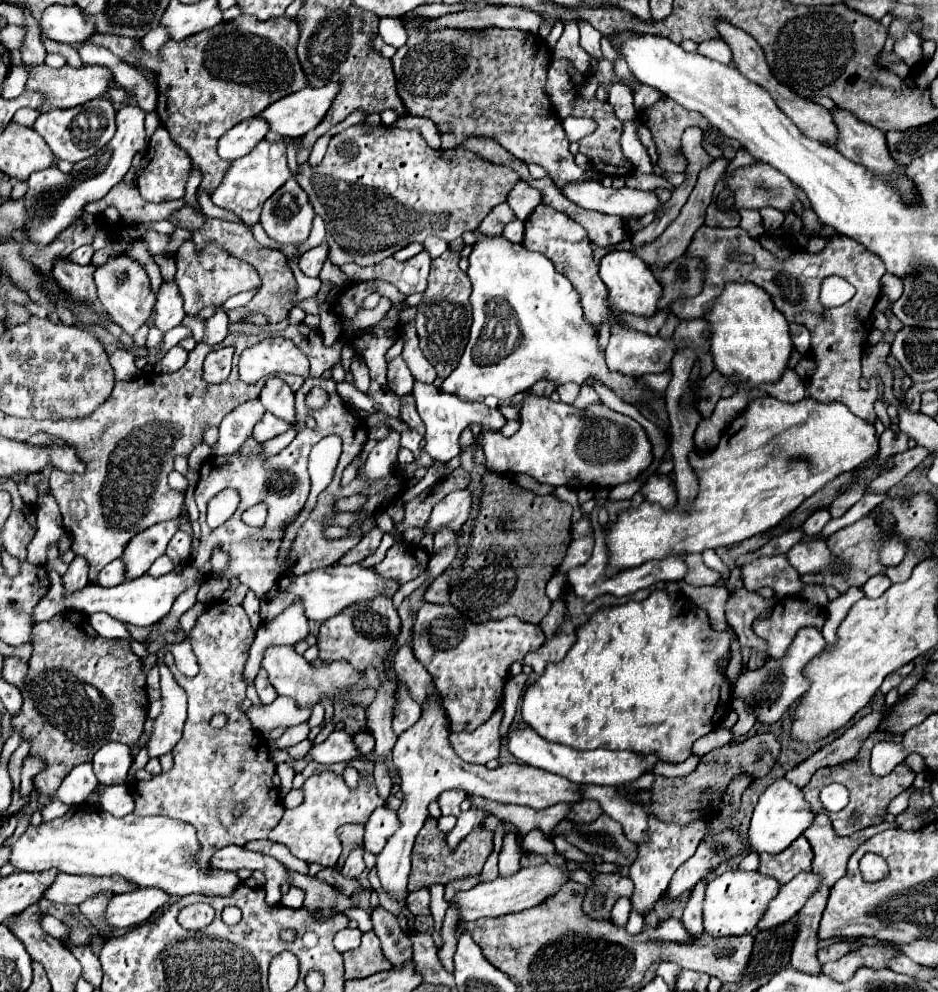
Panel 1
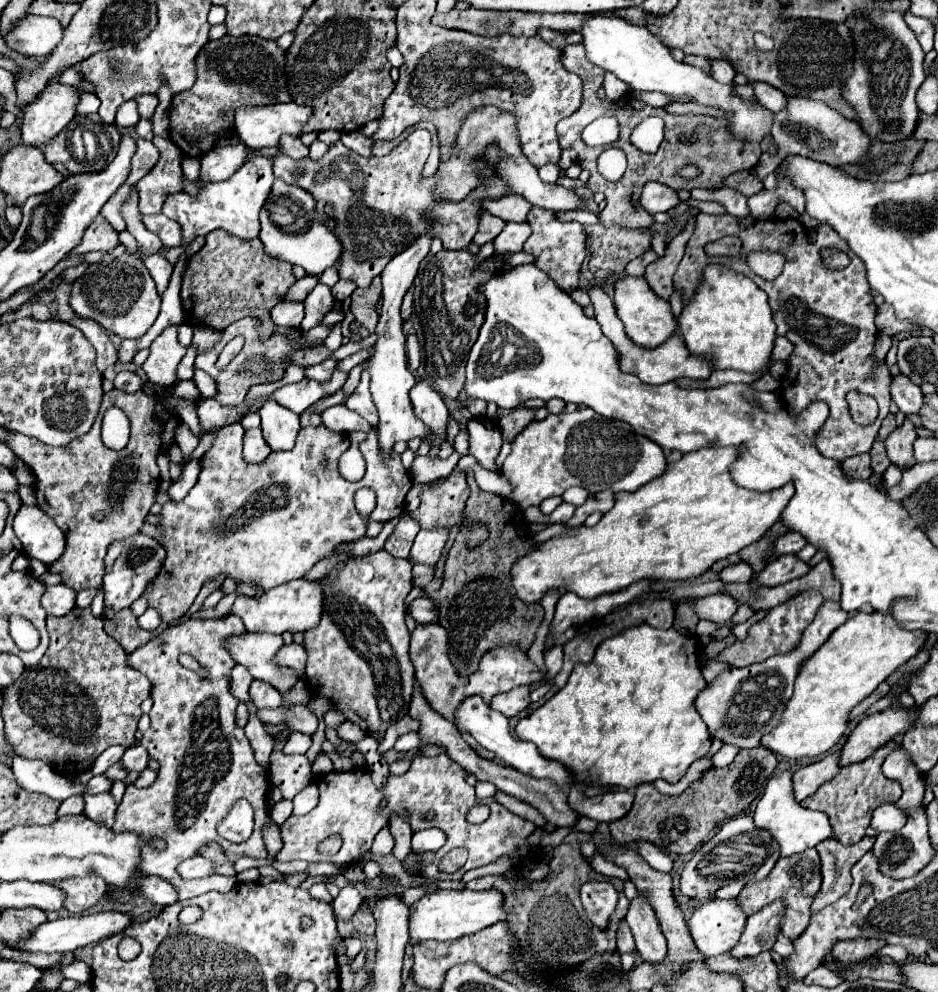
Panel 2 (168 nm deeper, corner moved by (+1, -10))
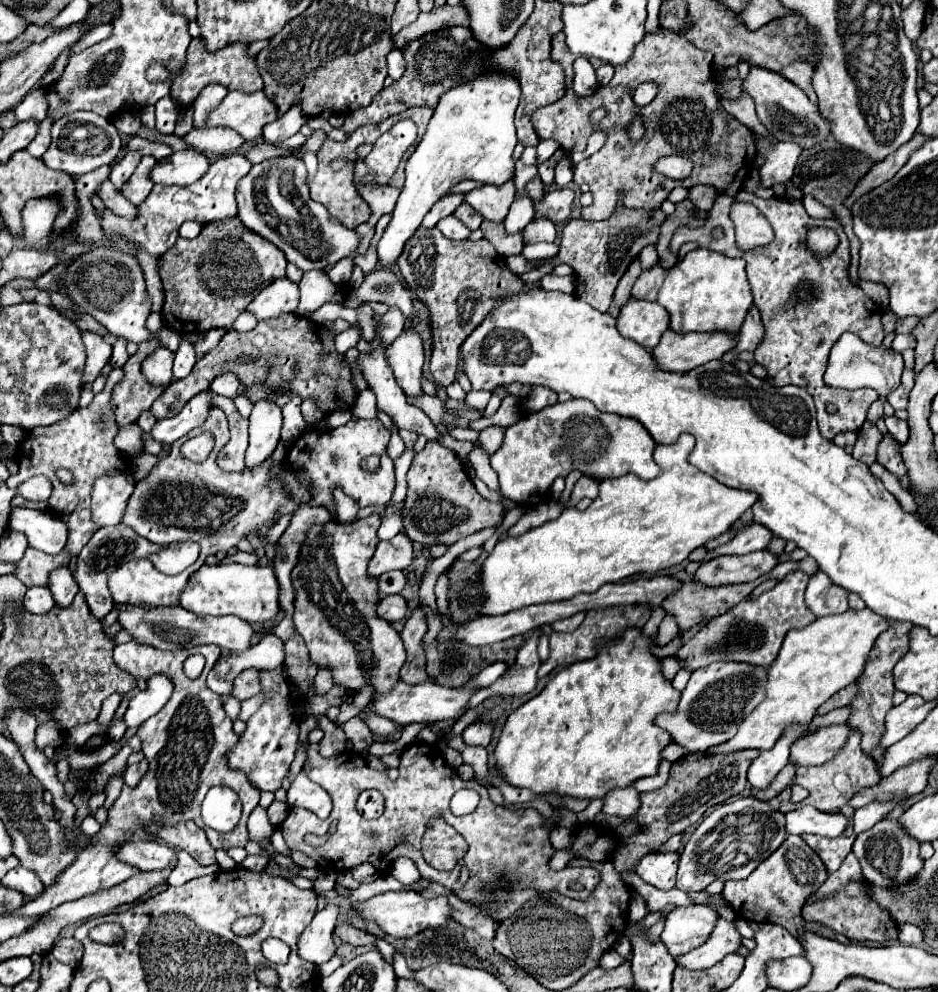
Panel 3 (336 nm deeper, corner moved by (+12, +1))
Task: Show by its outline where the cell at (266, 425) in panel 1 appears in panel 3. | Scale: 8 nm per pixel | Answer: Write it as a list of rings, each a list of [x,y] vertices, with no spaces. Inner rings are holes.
[[[215,397],[215,406],[225,411],[227,419],[229,419],[229,429],[231,429],[231,439],[229,443],[221,449],[217,463],[221,465],[221,469],[225,471],[241,471],[245,469],[245,451],[247,451],[247,419],[243,419],[239,415],[239,411],[235,409],[233,401],[227,397]]]

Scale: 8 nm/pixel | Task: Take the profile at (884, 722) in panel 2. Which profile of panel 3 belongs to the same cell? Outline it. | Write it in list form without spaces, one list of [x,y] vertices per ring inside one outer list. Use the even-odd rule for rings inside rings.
[[[849,723],[821,727],[803,735],[791,745],[791,763],[795,765],[823,765],[831,761],[847,743],[851,733]]]

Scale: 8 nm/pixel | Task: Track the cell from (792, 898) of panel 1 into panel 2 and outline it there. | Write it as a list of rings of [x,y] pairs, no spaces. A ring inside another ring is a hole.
[[[776,900],[766,906],[762,912],[748,916],[746,928],[738,940],[738,944],[730,950],[732,958],[756,956],[764,950],[770,950],[776,942],[776,934],[780,932],[780,918],[784,912],[784,902]]]

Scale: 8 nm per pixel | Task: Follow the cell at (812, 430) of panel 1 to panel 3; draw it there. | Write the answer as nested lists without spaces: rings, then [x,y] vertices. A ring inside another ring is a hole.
[[[681,435],[679,441],[671,445],[657,445],[655,463],[659,465],[661,473],[655,479],[641,481],[635,475],[625,475],[621,479],[601,481],[597,499],[593,499],[585,511],[575,507],[565,509],[555,521],[547,521],[519,537],[499,541],[481,567],[485,589],[485,605],[481,613],[503,615],[533,603],[563,601],[575,597],[577,593],[595,593],[601,585],[617,583],[635,573],[657,573],[683,563],[691,551],[725,533],[747,509],[751,509],[751,505],[757,501],[757,493],[721,485],[713,477],[701,473],[689,463],[693,447],[695,441],[691,435]]]

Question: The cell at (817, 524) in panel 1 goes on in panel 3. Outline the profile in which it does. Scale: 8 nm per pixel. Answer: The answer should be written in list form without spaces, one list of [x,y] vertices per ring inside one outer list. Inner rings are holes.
[[[755,523],[745,531],[741,531],[733,541],[717,547],[715,551],[709,551],[703,561],[711,559],[713,555],[747,555],[753,551],[761,551],[771,543],[771,539],[773,539],[773,533],[765,525]]]

